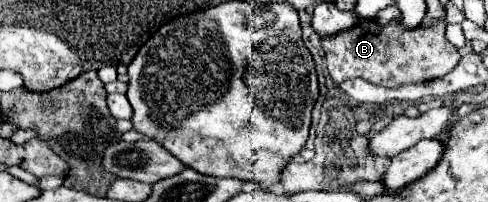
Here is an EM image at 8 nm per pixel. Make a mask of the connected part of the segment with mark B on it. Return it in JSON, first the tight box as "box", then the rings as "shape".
{"box":[320,19,460,87],"shape":[[[360,19],[352,29],[320,37],[320,45],[326,53],[328,73],[334,81],[360,77],[372,85],[400,87],[440,79],[458,65],[460,53],[444,39],[444,29],[446,19],[438,19],[430,27],[418,25],[412,29],[406,27],[402,19],[396,19],[388,25],[380,25],[376,19]]]}

